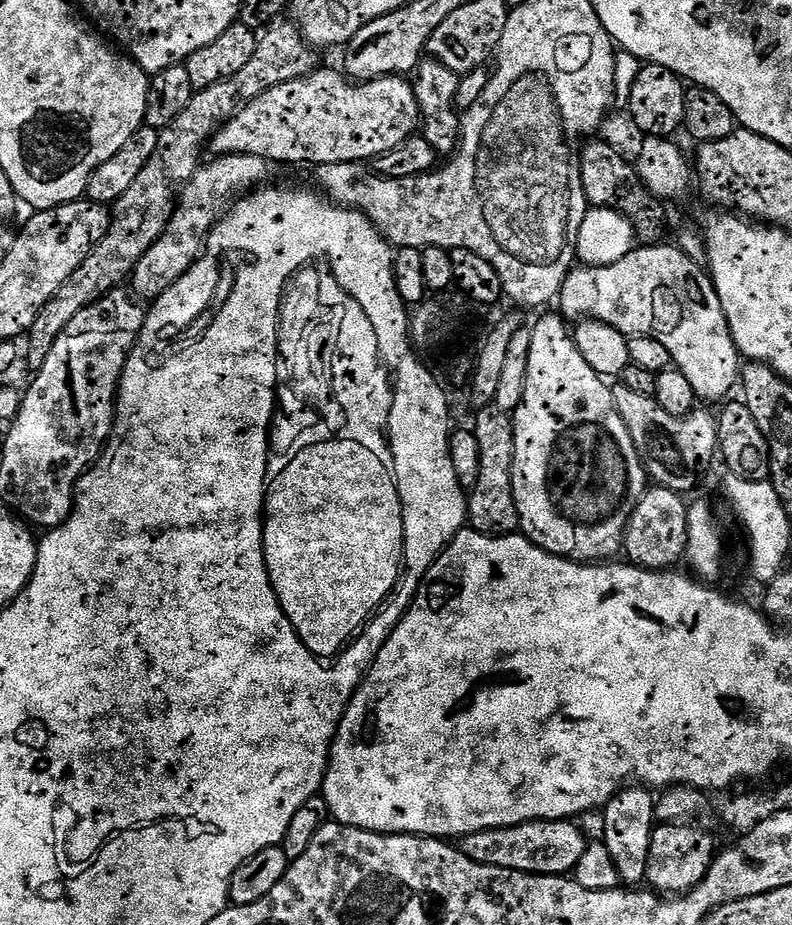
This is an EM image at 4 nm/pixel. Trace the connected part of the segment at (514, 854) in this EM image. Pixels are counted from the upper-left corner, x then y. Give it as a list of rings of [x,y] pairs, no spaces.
[[[571,819],[530,820],[526,824],[515,824],[509,828],[490,828],[463,837],[458,848],[480,864],[531,872],[534,876],[563,876],[575,869],[586,847],[586,839],[576,824],[579,823]]]

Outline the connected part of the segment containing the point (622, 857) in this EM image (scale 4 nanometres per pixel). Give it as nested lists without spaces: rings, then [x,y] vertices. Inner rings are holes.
[[[625,786],[603,805],[604,812],[604,843],[614,858],[614,866],[618,866],[621,881],[628,886],[640,886],[645,883],[648,875],[648,855],[652,830],[657,823],[656,800],[647,787]]]

